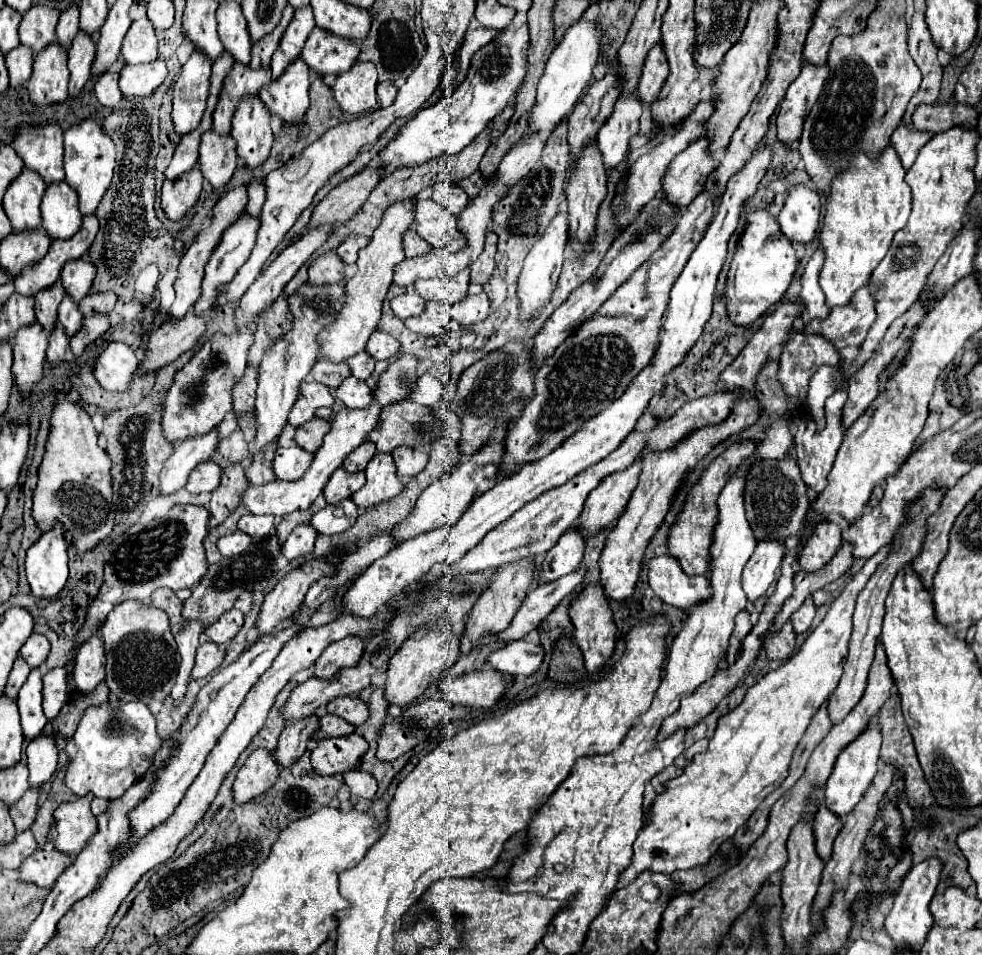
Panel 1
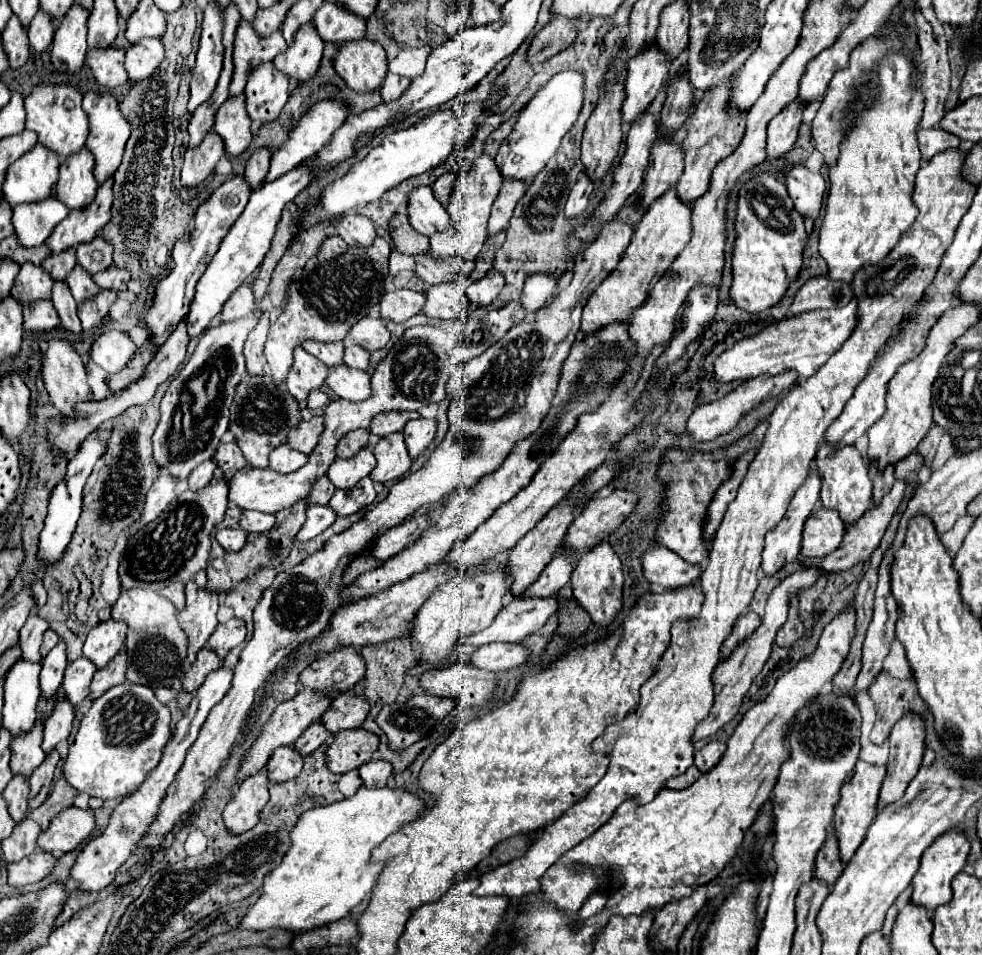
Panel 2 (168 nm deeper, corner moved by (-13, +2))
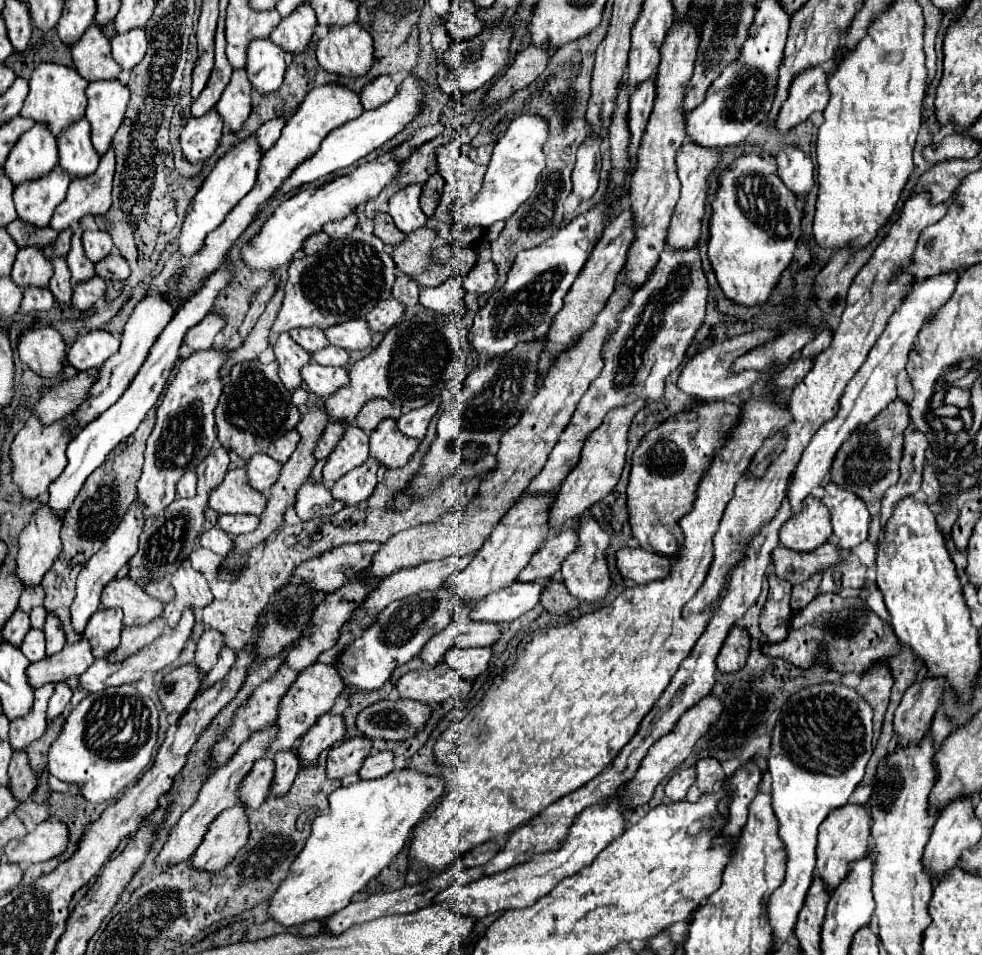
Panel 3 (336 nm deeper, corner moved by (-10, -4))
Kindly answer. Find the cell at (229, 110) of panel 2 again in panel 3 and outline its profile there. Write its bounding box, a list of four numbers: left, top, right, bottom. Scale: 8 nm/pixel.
[217,67,251,131]

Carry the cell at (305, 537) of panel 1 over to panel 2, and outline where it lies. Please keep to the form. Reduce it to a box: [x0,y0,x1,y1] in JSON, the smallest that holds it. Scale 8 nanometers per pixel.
[298,505,336,541]

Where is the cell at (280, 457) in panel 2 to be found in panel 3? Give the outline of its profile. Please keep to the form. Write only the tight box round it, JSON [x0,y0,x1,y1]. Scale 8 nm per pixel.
[245,453,281,491]

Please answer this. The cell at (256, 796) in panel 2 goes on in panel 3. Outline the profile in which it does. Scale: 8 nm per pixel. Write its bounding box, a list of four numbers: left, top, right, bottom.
[191,805,249,871]

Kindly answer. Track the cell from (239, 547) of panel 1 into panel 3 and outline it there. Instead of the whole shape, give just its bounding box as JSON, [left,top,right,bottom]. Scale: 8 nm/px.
[199,527,231,557]

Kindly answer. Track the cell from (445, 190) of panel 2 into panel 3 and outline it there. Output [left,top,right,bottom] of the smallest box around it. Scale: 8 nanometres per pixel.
[421,173,443,217]

